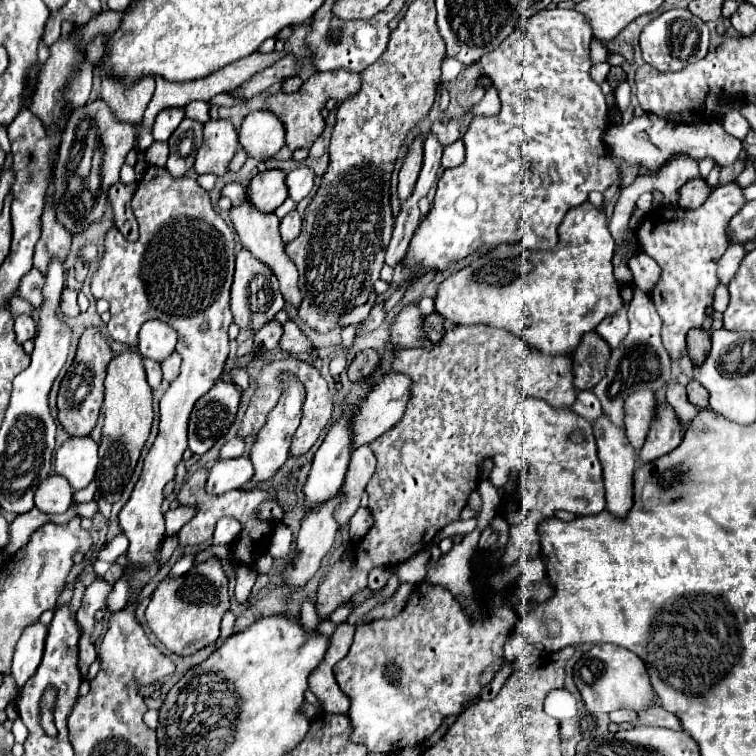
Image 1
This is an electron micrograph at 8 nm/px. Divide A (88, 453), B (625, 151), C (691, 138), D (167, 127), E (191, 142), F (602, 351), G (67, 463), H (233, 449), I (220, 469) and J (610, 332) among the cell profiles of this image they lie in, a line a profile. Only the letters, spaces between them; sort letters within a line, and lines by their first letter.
A G
B C
D
E
F
H
I
J

